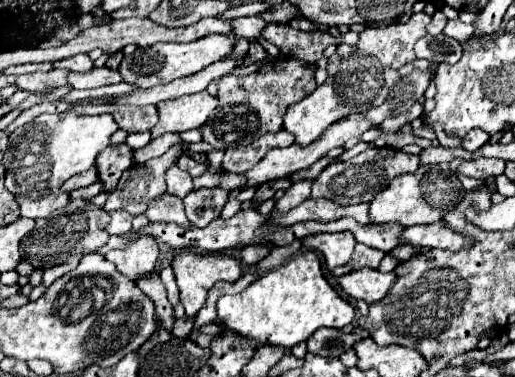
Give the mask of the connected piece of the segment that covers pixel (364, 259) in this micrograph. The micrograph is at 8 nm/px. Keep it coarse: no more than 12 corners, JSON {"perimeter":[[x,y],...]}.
{"perimeter":[[357,243],[351,263],[337,267],[335,277],[361,267],[377,269],[383,251]]}

